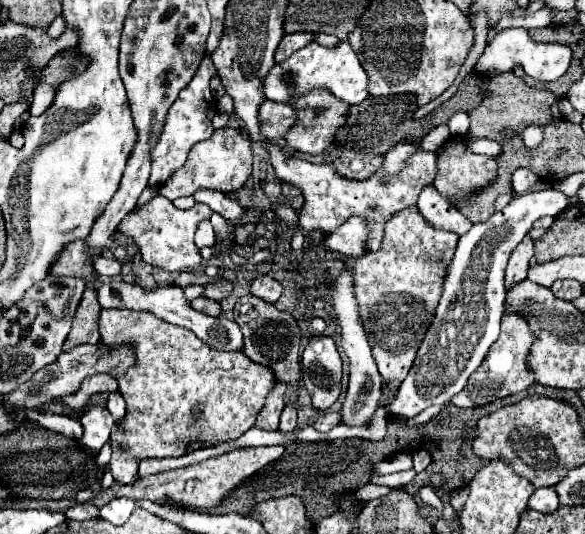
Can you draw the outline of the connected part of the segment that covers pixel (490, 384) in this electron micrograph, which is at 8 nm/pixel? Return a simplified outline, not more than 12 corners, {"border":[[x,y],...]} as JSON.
{"border":[[518,314],[502,332],[464,392],[452,398],[476,408],[532,386],[526,366],[534,334]]}

